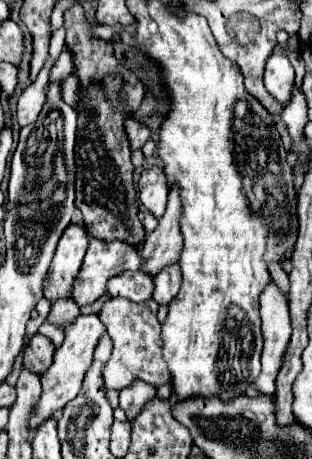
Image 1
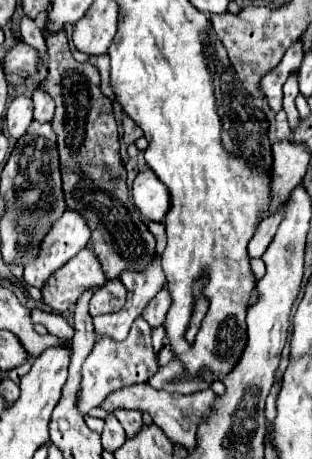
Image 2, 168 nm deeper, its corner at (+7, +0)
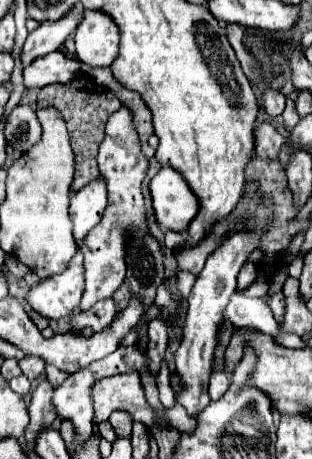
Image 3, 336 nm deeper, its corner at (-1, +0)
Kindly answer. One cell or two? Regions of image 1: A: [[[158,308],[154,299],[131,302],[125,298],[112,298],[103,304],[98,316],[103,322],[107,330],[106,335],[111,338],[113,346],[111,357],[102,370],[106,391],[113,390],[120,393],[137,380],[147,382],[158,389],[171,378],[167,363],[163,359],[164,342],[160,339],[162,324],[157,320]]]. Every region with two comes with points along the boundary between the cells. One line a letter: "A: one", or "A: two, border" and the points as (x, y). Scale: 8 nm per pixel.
A: one

